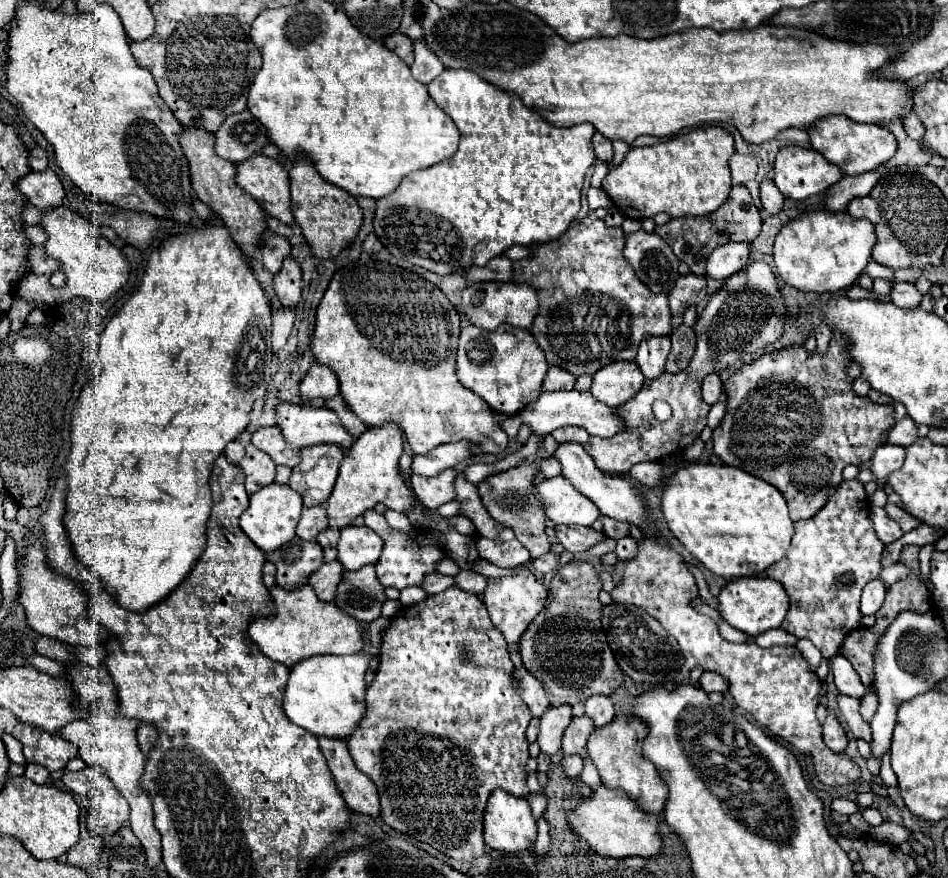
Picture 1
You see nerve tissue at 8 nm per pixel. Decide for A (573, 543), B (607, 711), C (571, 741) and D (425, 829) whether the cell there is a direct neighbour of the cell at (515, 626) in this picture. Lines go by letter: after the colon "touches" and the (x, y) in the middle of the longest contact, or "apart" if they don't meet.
A: apart
B: apart
C: apart
D: touches (495, 626)

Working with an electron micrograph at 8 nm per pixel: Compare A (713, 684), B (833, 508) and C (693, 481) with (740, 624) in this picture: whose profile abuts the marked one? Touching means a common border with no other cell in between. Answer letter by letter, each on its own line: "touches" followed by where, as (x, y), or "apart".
A: apart
B: touches (786, 592)
C: touches (748, 576)

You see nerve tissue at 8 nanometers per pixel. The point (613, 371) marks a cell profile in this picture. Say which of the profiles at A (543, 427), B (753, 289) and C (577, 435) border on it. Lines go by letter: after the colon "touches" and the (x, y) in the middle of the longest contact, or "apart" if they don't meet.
A: touches (601, 401)
B: touches (633, 396)
C: apart

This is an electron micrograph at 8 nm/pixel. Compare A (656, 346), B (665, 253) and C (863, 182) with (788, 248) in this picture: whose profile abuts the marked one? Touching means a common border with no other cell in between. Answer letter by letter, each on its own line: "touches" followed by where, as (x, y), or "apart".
A: apart
B: apart
C: touches (834, 211)

